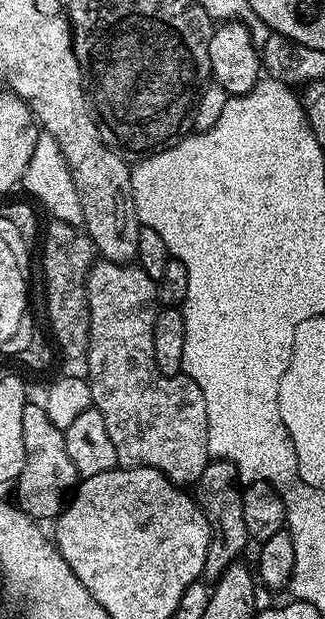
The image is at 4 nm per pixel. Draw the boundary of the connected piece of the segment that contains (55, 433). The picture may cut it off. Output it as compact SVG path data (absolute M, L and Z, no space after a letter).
M27 401L24 405L23 428L24 469L16 480L16 488L18 487L16 503L35 521L57 520L68 502L68 496L80 482L76 465L72 465L72 457L68 457L68 445L64 445L65 430L52 425L45 406L41 402L34 403L34 401Z

